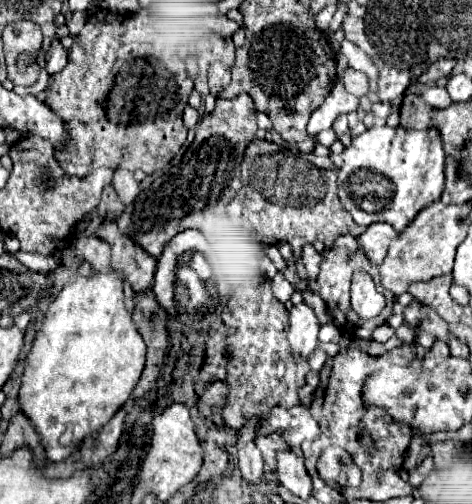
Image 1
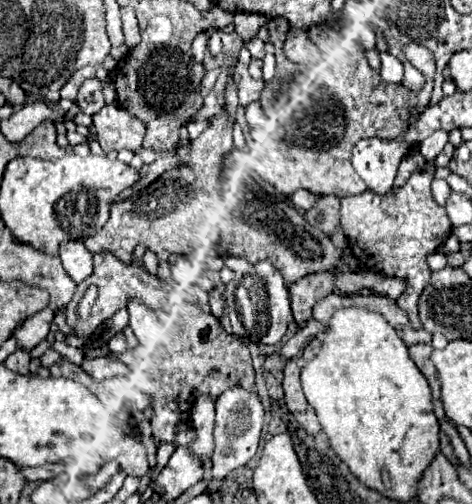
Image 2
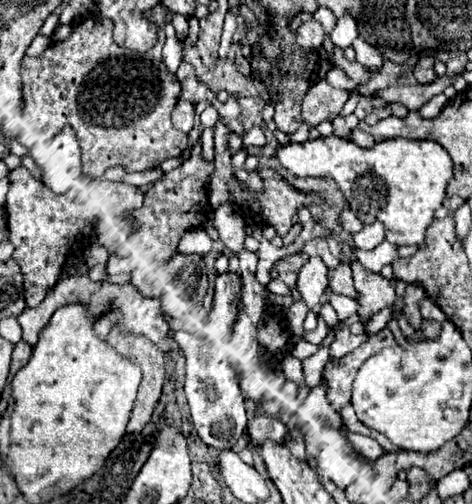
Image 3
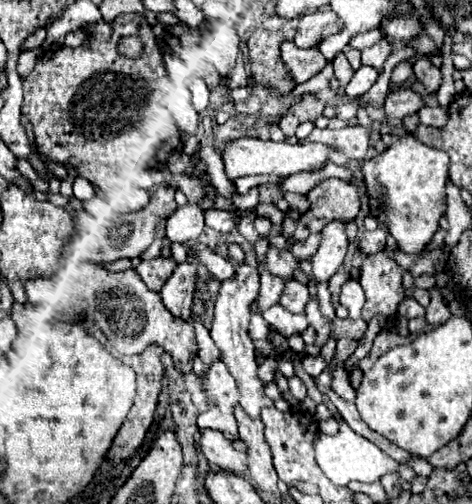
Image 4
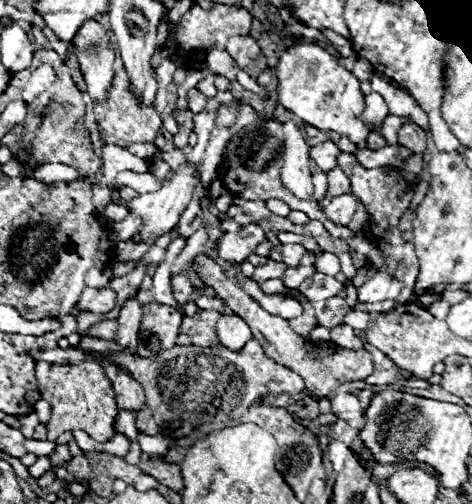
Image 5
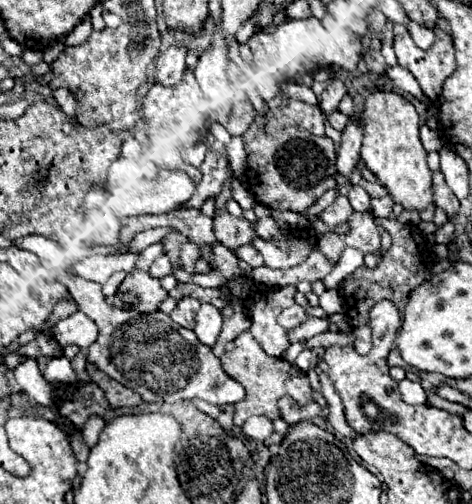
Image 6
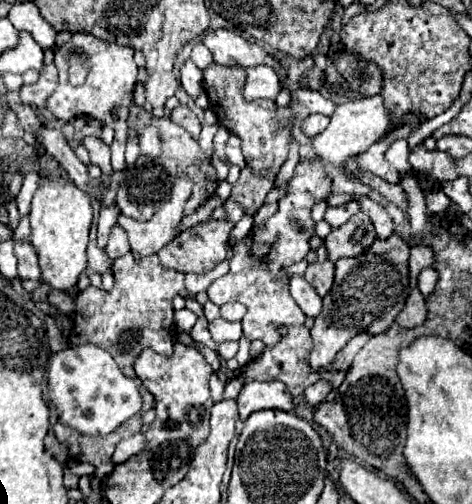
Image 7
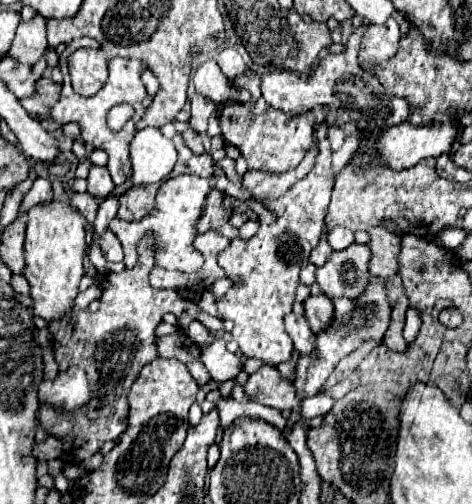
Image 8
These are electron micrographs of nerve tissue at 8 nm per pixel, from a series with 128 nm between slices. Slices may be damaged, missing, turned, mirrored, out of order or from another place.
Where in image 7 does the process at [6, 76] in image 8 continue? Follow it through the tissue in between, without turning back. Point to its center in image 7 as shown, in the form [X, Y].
[14, 82]

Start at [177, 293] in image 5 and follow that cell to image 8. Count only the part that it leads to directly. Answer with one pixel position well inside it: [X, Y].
[340, 238]

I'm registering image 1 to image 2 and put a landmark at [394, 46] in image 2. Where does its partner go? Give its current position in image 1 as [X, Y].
[44, 27]

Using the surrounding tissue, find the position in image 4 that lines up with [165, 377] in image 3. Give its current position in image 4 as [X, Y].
[166, 367]

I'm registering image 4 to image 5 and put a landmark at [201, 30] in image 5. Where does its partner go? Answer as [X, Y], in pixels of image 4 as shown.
[380, 70]

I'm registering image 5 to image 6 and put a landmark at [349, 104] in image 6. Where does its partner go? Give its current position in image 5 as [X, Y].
[274, 75]

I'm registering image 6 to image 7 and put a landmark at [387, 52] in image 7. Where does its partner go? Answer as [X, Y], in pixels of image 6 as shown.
[21, 158]

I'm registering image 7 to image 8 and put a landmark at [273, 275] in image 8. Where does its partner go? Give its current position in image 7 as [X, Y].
[281, 253]

